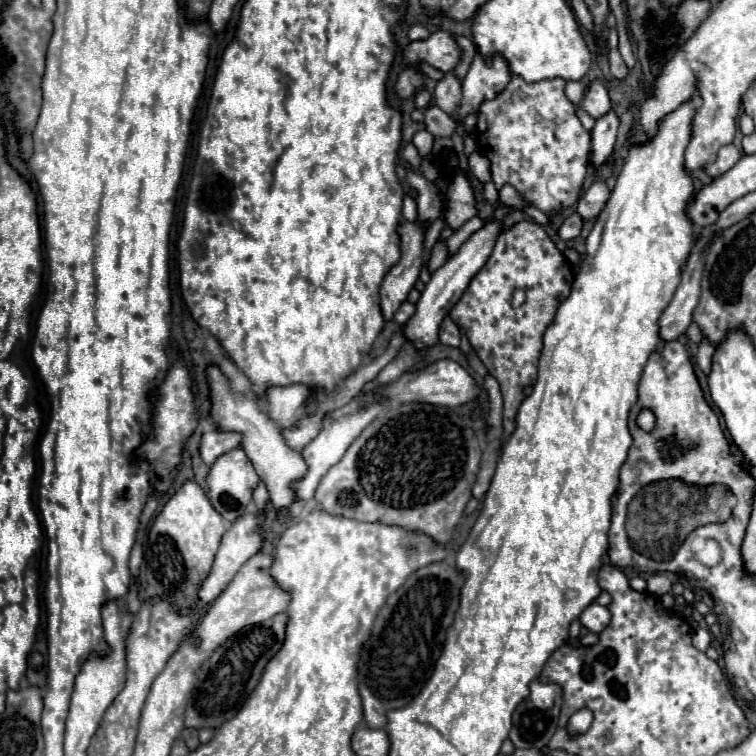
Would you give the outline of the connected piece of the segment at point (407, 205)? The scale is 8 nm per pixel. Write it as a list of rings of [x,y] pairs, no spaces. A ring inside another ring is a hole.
[[[406,190],[406,196],[404,196],[404,210],[402,210],[402,216],[404,216],[408,222],[414,222],[414,220],[416,220],[416,200],[410,196],[408,190]]]

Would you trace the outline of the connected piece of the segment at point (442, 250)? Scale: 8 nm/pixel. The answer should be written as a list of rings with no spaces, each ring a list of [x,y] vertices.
[[[438,240],[432,248],[430,260],[428,260],[428,272],[436,272],[444,262],[448,260],[448,248],[446,248],[446,240]]]

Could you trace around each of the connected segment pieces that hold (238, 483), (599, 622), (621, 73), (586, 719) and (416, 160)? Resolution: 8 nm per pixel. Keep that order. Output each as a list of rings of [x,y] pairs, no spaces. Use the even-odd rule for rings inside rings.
[[[242,448],[230,450],[228,454],[222,454],[210,468],[208,476],[206,476],[206,484],[208,484],[208,500],[212,502],[214,510],[228,522],[234,522],[236,518],[240,518],[246,510],[246,506],[252,500],[252,490],[258,484],[258,474],[252,466],[252,462],[248,460],[248,456],[244,454]]]
[[[592,602],[582,614],[580,614],[580,622],[594,634],[600,634],[608,622],[610,622],[610,612],[606,606],[600,606],[596,602]]]
[[[610,48],[608,62],[610,62],[610,72],[614,74],[614,78],[624,80],[628,76],[628,66],[626,66],[626,62],[622,60],[622,56],[620,56],[620,52],[616,48]]]
[[[578,710],[568,722],[568,732],[582,734],[590,728],[590,724],[592,724],[592,710]]]
[[[412,142],[402,148],[402,158],[404,158],[414,170],[420,170],[420,154],[418,154],[418,150],[416,150],[416,146],[414,146]]]

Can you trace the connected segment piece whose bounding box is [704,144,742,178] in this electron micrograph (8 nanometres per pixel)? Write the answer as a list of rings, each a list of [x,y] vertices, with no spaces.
[[[726,144],[726,146],[722,146],[722,148],[718,150],[716,160],[710,162],[708,166],[704,166],[704,172],[706,172],[708,176],[712,176],[712,178],[722,176],[722,174],[728,172],[740,158],[742,158],[742,152],[740,152],[734,144]]]

